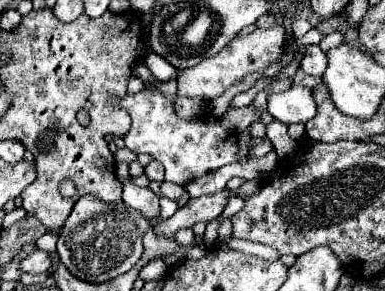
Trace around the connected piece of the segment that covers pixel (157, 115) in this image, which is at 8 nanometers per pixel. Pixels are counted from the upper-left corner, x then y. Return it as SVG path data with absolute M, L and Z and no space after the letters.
M143 89L135 95L127 95L121 99L121 107L127 109L133 119L131 131L123 137L125 147L137 155L147 153L161 161L165 167L165 181L187 185L191 177L201 177L237 161L239 145L235 131L227 129L221 119L181 119L161 89Z

